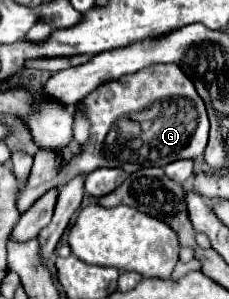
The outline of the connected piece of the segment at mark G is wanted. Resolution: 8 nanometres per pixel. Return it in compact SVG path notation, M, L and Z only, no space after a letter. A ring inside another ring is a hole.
M159 64L157 68L147 68L129 76L123 76L121 80L111 80L95 88L89 96L85 96L85 110L91 120L91 138L89 144L79 152L79 156L67 164L59 156L53 156L53 152L37 152L35 164L31 168L31 174L25 184L19 186L17 194L17 210L23 214L39 196L43 196L49 188L65 184L69 178L75 178L77 174L93 172L95 168L123 168L125 172L137 172L137 168L149 168L149 166L167 166L181 158L197 158L203 154L207 146L207 134L209 134L209 120L203 100L199 98L193 82L177 68L175 64Z

